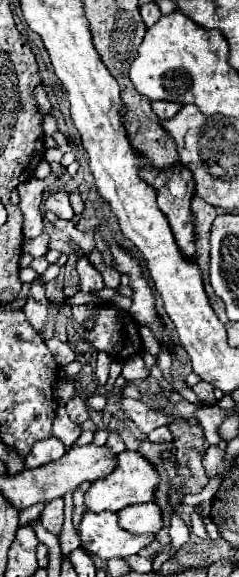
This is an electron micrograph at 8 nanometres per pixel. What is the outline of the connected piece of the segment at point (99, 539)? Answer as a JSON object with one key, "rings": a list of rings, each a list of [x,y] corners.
{"rings":[[[87,511],[81,525],[79,525],[79,537],[81,545],[89,555],[111,555],[101,559],[113,559],[113,557],[129,557],[139,553],[143,547],[147,547],[155,535],[133,535],[125,531],[119,521],[117,513],[101,511],[91,513]]]}

